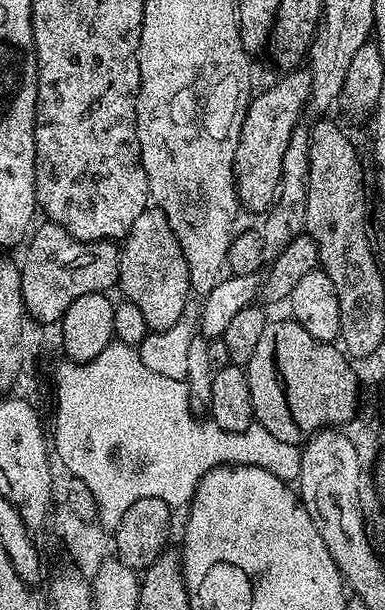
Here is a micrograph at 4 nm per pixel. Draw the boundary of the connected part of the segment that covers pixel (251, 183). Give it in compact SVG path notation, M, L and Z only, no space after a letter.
M298 67L286 72L285 77L278 85L265 89L256 94L250 100L249 110L245 113L243 127L239 135L239 147L235 151L235 163L233 164L233 175L237 179L237 196L242 202L245 201L253 209L268 210L272 206L276 196L277 188L281 186L281 172L283 171L283 155L287 151L287 143L295 127L302 120L309 104L309 96L313 91L313 77L308 68Z

